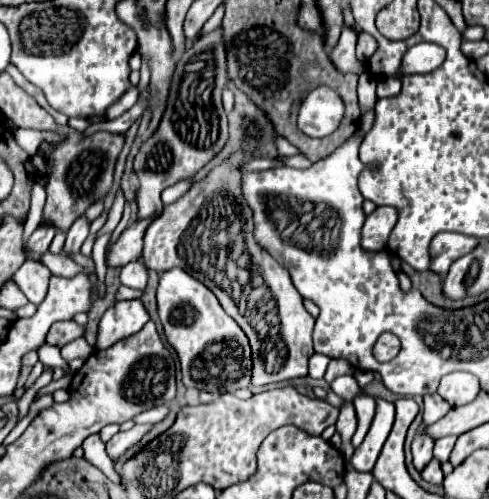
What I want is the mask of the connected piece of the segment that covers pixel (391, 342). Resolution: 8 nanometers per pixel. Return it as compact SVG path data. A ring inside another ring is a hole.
M382 334L374 344L374 358L378 362L390 362L400 350L400 340L394 334Z

